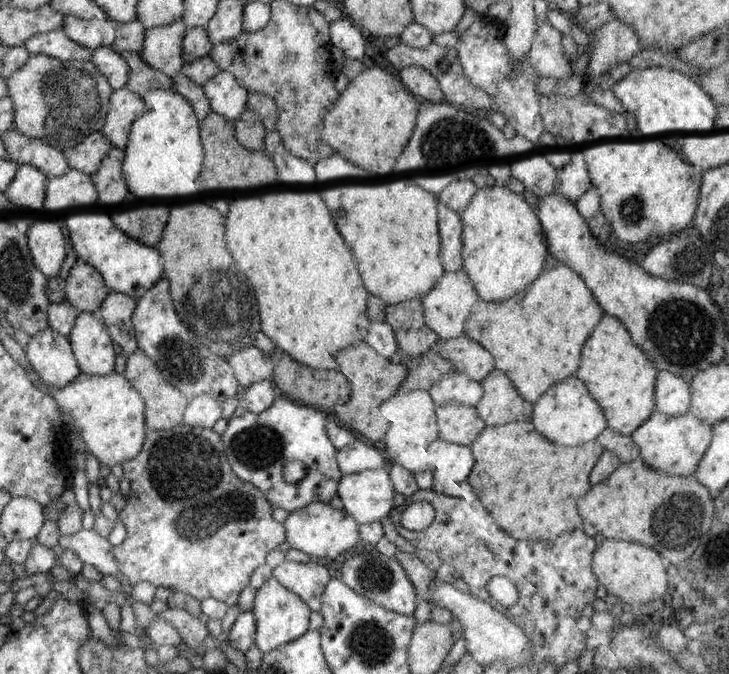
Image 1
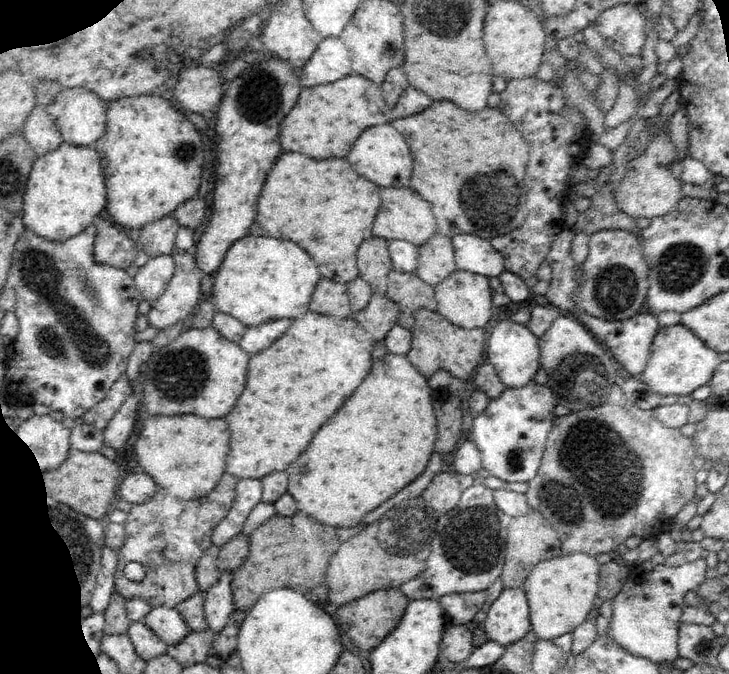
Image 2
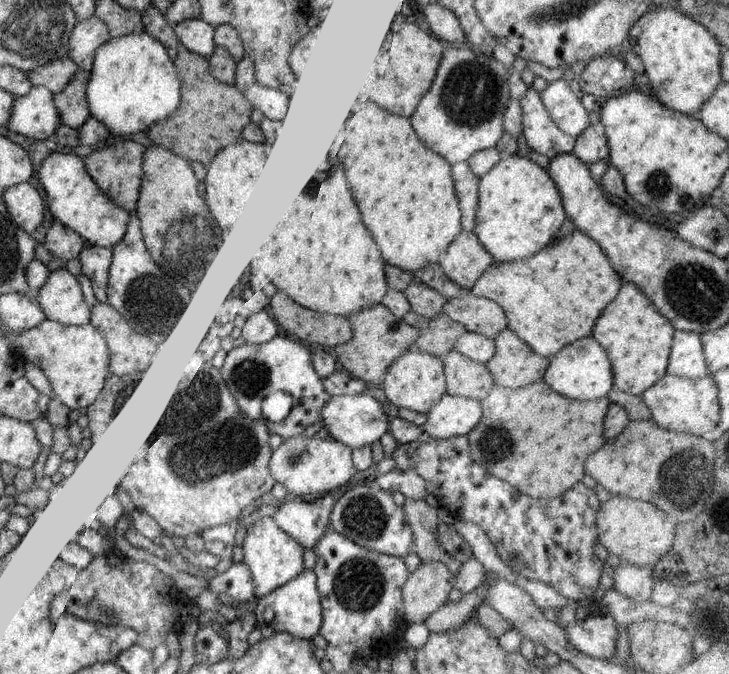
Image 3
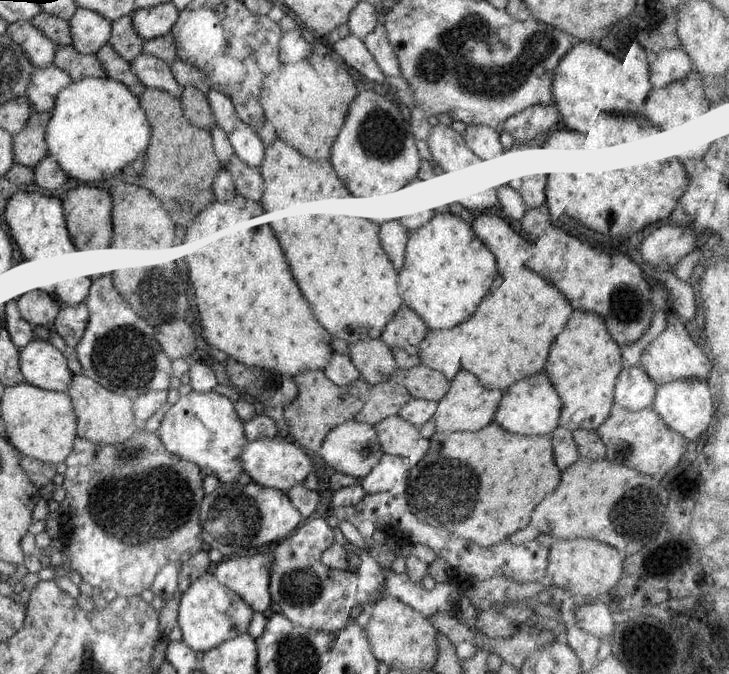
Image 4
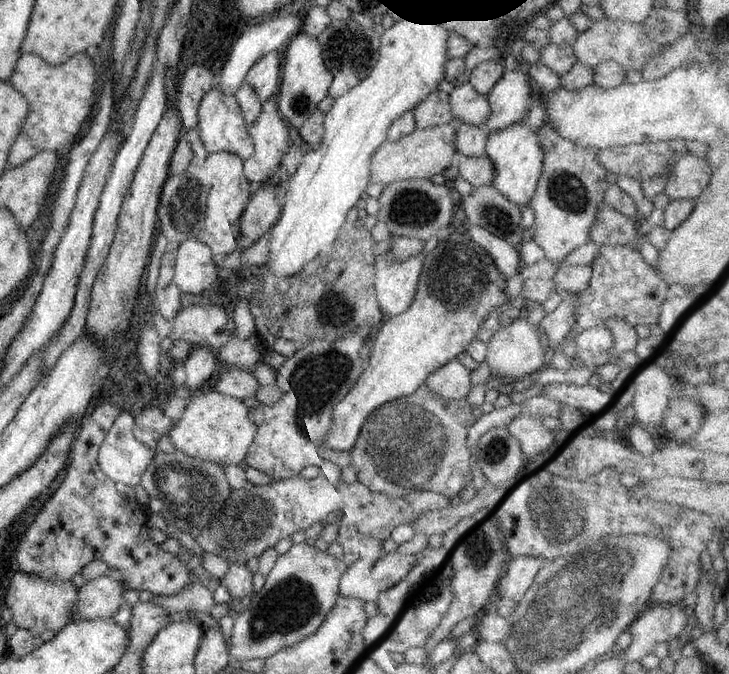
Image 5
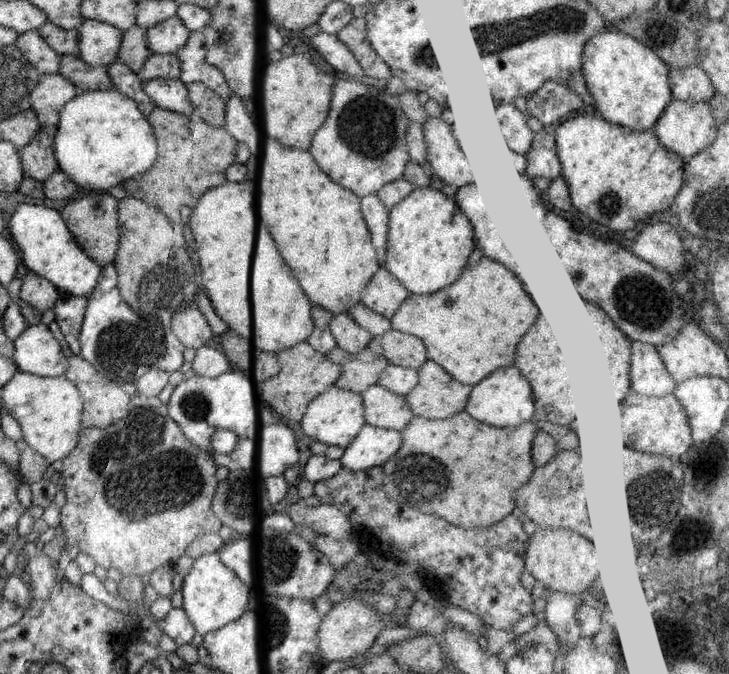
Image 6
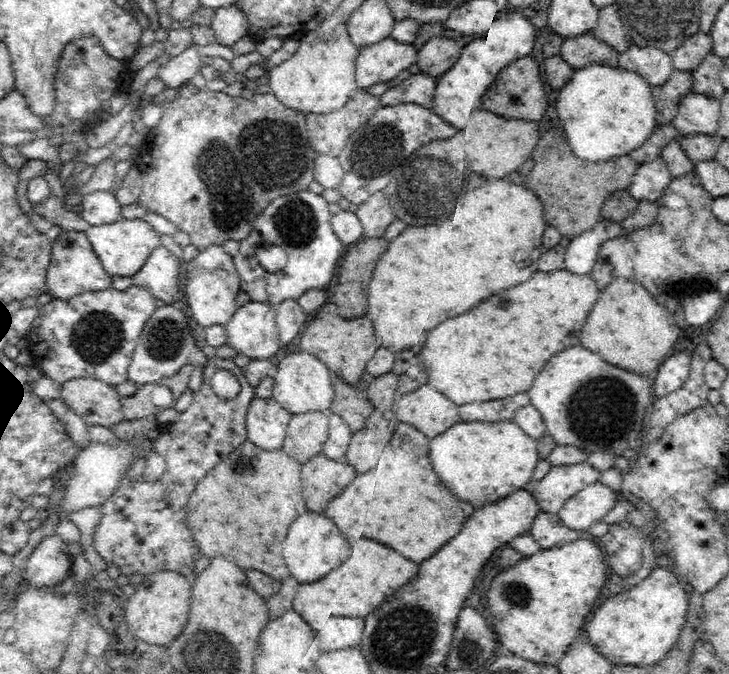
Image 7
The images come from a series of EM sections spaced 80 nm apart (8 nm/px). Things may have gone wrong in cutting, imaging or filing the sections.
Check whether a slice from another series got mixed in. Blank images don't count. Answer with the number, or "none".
5

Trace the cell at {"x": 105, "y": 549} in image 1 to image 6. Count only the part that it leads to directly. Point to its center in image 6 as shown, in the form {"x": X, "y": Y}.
{"x": 59, "y": 624}

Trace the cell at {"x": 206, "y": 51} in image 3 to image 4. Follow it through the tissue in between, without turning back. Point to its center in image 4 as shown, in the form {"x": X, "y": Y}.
{"x": 153, "y": 72}

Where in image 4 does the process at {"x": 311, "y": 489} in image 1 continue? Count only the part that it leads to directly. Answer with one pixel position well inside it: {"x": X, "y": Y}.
{"x": 203, "y": 428}

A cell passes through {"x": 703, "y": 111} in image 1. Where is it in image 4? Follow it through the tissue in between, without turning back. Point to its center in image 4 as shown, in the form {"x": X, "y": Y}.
{"x": 593, "y": 92}

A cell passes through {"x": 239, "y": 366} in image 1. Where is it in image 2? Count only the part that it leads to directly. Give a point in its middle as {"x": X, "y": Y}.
{"x": 442, "y": 496}

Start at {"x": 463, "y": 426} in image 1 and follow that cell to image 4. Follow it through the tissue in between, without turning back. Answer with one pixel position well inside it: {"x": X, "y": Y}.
{"x": 400, "y": 438}

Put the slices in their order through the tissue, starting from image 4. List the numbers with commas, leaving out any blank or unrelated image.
4, 2, 6, 3, 7, 1

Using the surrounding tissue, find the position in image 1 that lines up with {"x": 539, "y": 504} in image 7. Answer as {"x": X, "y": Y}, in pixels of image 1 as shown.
{"x": 543, "y": 186}

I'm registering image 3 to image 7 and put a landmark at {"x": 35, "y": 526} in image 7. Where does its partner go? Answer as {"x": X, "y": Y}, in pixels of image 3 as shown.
{"x": 553, "y": 651}

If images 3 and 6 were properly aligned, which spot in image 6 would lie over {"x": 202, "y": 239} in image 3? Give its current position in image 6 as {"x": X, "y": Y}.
{"x": 184, "y": 272}

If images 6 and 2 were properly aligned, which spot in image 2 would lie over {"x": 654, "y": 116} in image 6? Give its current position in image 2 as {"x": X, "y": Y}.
{"x": 84, "y": 148}

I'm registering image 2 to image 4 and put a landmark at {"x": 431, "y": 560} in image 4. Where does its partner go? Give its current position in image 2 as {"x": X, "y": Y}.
{"x": 568, "y": 185}

